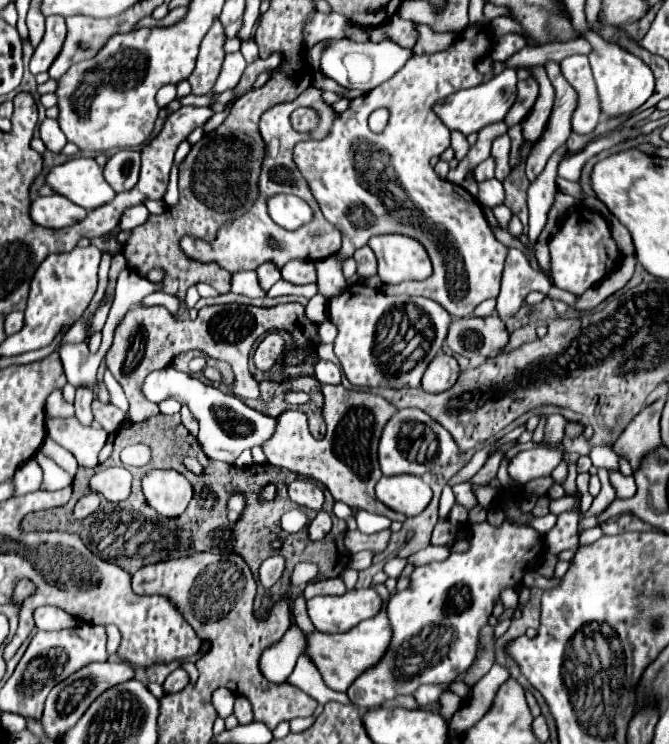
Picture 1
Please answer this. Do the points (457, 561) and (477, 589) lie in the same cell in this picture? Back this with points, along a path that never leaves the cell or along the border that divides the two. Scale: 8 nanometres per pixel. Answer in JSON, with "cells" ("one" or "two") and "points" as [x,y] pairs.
{"cells":"one","points":[[469,574]]}

